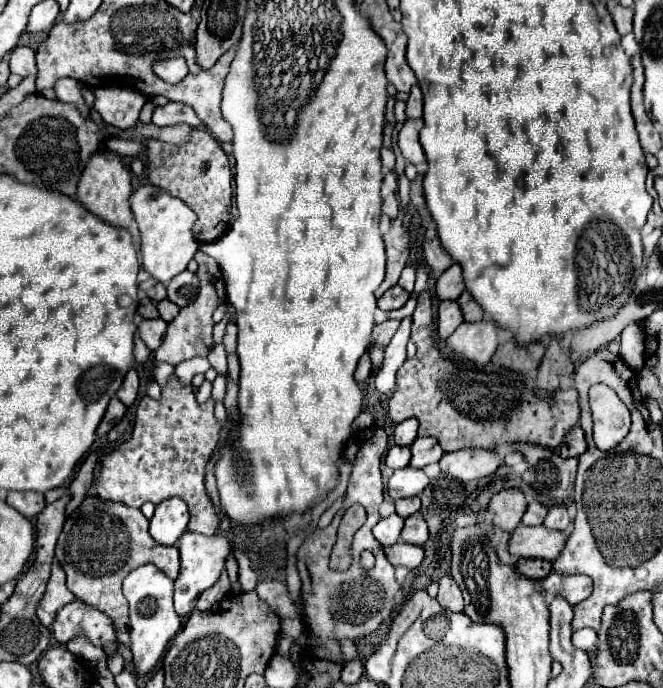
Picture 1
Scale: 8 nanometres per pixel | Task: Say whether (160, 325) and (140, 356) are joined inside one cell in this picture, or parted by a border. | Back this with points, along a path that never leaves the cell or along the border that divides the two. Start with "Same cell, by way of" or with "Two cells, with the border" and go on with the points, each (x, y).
Two cells, with the border (137, 334), (140, 335), (141, 340), (145, 342), (147, 348), (149, 348), (149, 350), (153, 352)

